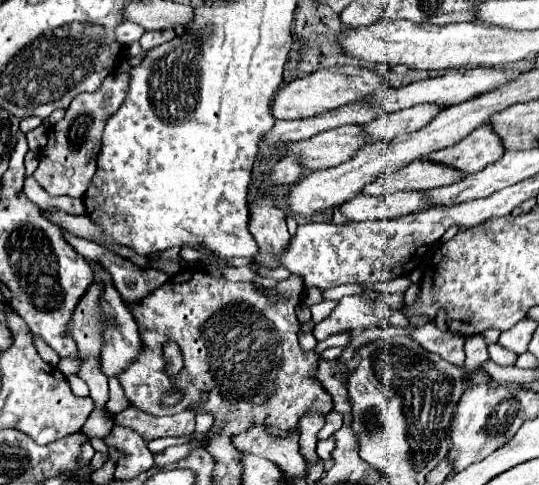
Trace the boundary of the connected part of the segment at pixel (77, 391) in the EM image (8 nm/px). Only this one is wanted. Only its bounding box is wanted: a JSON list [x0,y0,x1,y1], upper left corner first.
[67,375,89,397]

